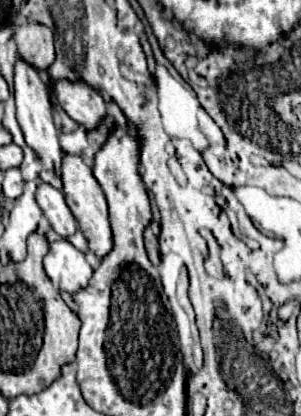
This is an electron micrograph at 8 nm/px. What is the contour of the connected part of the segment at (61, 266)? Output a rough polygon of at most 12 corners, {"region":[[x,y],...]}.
{"region":[[68,240],[50,242],[44,268],[70,294],[92,278],[92,266]]}

